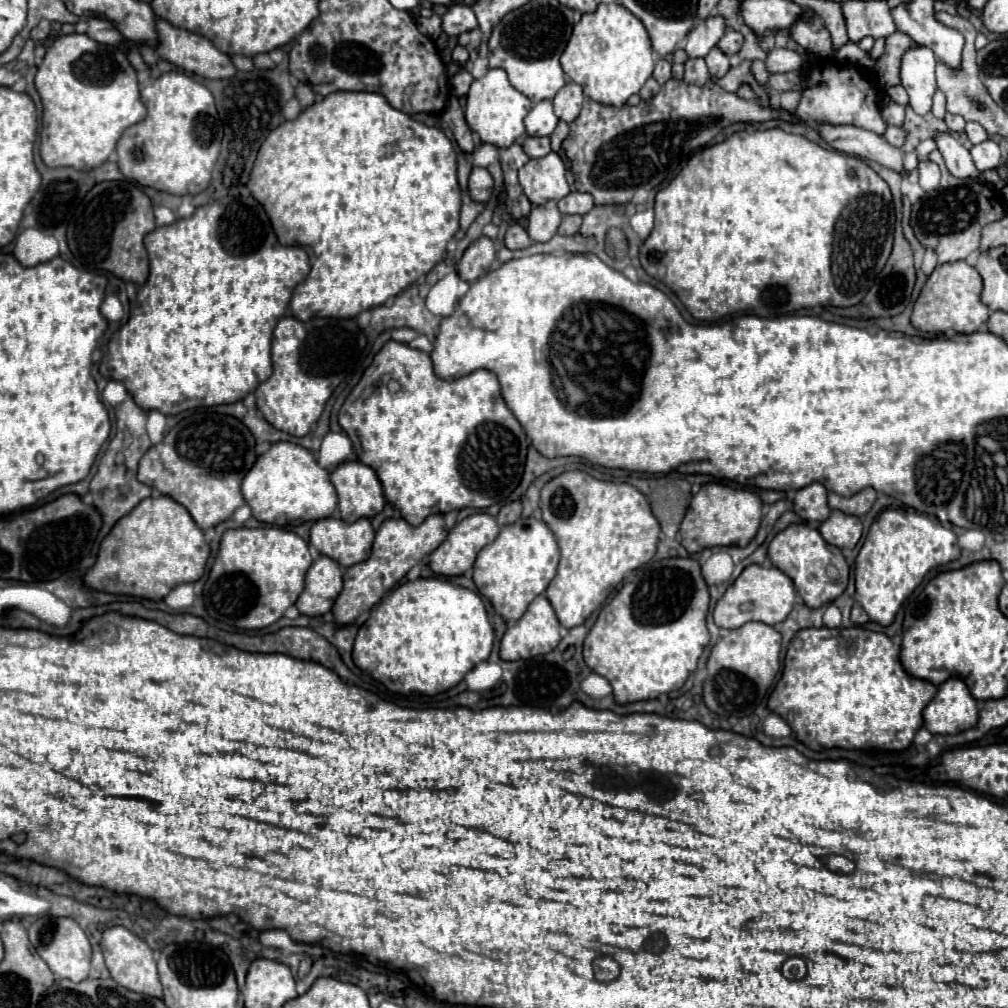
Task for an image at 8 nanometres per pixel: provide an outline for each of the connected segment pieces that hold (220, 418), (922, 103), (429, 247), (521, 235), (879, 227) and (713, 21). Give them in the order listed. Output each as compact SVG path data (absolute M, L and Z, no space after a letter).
M198 409L174 425L162 443L144 453L138 479L182 503L198 527L206 531L230 519L234 511L244 505L240 483L256 461L254 445L252 433L240 419Z
M928 47L908 49L902 57L902 85L908 91L910 107L918 115L926 115L932 109L932 95L936 93L936 57Z
M368 91L330 93L322 101L304 109L296 119L284 121L282 125L278 125L264 139L264 143L258 151L256 163L250 173L248 189L250 189L252 197L256 201L260 201L262 207L266 209L268 217L272 221L272 227L278 235L278 241L282 245L304 245L308 249L312 271L306 277L306 281L302 281L294 289L294 297L290 301L290 309L294 311L294 315L302 317L302 315L318 313L322 317L356 317L358 313L362 313L366 309L384 305L384 301L388 297L396 297L400 291L404 291L408 285L412 285L418 277L426 275L436 263L440 263L446 253L448 241L460 229L458 219L460 219L462 195L460 195L456 171L458 171L456 151L452 147L452 141L444 135L444 131L440 131L438 127L428 127L428 125L412 119L410 115L394 109L392 105L388 105L386 97L380 93L368 93Z
M518 223L510 225L508 231L506 231L506 247L508 249L524 249L528 245L532 245L532 239L528 237L526 229L520 227Z
M780 127L764 131L738 131L730 139L704 147L690 157L686 167L670 181L668 187L656 193L654 205L654 231L640 247L640 263L648 275L666 283L686 305L686 309L700 321L716 321L736 311L754 311L758 315L786 315L796 309L816 307L816 305L834 305L834 307L852 307L862 301L864 293L874 285L876 277L884 269L890 251L892 251L892 233L894 233L894 203L888 183L870 169L860 157L830 151L818 143L782 131Z
M720 15L698 21L696 27L688 35L688 43L686 43L688 57L692 57L692 59L706 57L708 51L712 47L716 47L716 43L722 39L724 33L726 33L726 21Z

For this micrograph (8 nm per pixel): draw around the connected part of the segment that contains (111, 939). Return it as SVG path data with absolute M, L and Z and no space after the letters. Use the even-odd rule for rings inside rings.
M110 927L102 933L100 947L102 947L104 959L106 959L106 967L110 971L110 977L116 983L124 985L126 989L130 989L134 993L144 993L150 997L162 997L162 985L160 985L158 971L156 971L154 951L140 937L136 937L126 927Z

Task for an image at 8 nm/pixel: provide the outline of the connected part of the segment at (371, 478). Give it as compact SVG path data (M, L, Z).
M346 461L330 473L338 493L338 507L344 521L374 517L386 505L382 483L376 471L360 461Z

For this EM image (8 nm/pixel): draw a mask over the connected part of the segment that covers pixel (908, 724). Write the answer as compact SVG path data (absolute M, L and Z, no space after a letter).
M862 627L850 629L802 629L790 641L784 671L770 693L768 709L778 713L796 733L796 737L810 749L884 749L904 751L916 731L922 727L922 711L936 695L936 685L908 675L898 657L898 645L886 633L874 633Z

